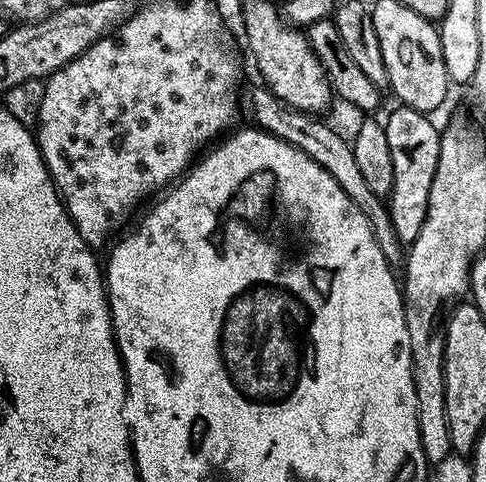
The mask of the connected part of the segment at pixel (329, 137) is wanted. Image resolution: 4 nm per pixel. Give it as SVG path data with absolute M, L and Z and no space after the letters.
M257 85L252 88L244 101L248 103L248 109L257 122L255 123L261 130L269 132L270 135L293 145L308 154L317 164L331 173L336 179L336 183L348 194L349 199L356 209L360 210L368 221L372 229L373 239L380 246L384 259L388 261L393 270L400 271L405 268L407 257L406 247L399 238L396 237L396 231L392 229L392 221L387 204L378 196L372 193L372 189L365 184L364 177L361 176L360 169L357 168L356 157L351 142L346 140L330 126L322 121L318 121L317 116L308 114L305 111L297 111L294 108L282 104L270 90L264 85Z

